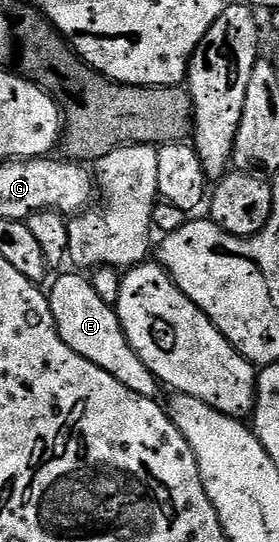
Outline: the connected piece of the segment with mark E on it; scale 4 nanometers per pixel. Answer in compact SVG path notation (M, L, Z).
M72 274L74 275L60 276L58 288L54 292L51 290L48 295L50 308L64 345L80 353L80 357L92 361L92 365L100 365L100 369L112 373L116 381L128 385L132 393L140 393L149 399L155 398L160 390L158 378L150 372L148 365L144 365L144 361L140 361L140 357L126 340L117 310L102 300L101 293L85 279L85 274Z

